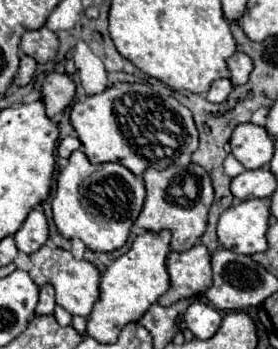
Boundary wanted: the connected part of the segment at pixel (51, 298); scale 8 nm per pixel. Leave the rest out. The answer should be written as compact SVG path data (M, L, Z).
M41 286L39 288L39 304L35 308L37 316L51 316L55 308L55 292L51 286Z

